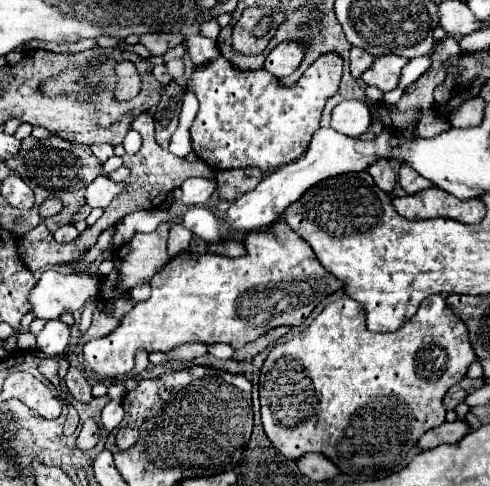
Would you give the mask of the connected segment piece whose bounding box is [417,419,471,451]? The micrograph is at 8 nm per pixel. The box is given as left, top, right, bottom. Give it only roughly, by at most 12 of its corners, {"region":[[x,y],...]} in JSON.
{"region":[[457,419],[429,429],[417,443],[423,451],[459,443],[471,427]]}

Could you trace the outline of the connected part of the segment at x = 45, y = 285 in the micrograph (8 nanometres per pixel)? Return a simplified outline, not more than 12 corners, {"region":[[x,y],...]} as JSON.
{"region":[[45,271],[33,315],[59,319],[99,293],[99,277]]}

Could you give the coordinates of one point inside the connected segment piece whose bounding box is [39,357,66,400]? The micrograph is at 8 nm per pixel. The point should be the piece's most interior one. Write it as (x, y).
(48, 367)

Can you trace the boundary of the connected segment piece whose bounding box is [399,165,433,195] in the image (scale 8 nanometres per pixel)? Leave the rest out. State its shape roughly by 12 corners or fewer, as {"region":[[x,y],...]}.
{"region":[[401,165],[399,183],[407,195],[433,187],[429,179]]}

